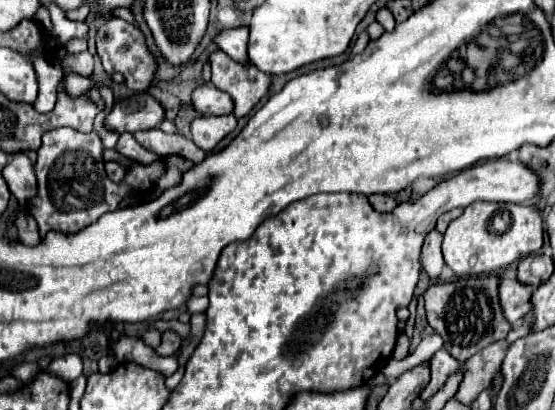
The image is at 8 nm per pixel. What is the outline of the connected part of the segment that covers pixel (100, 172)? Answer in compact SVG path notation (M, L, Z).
M60 127L44 133L38 149L38 161L34 165L38 191L28 203L28 213L36 219L40 237L48 231L76 233L94 223L100 215L116 211L120 201L130 193L144 193L156 187L156 179L164 175L164 161L158 159L150 165L132 163L122 183L108 179L102 159L102 141L96 133L80 133L70 127Z

